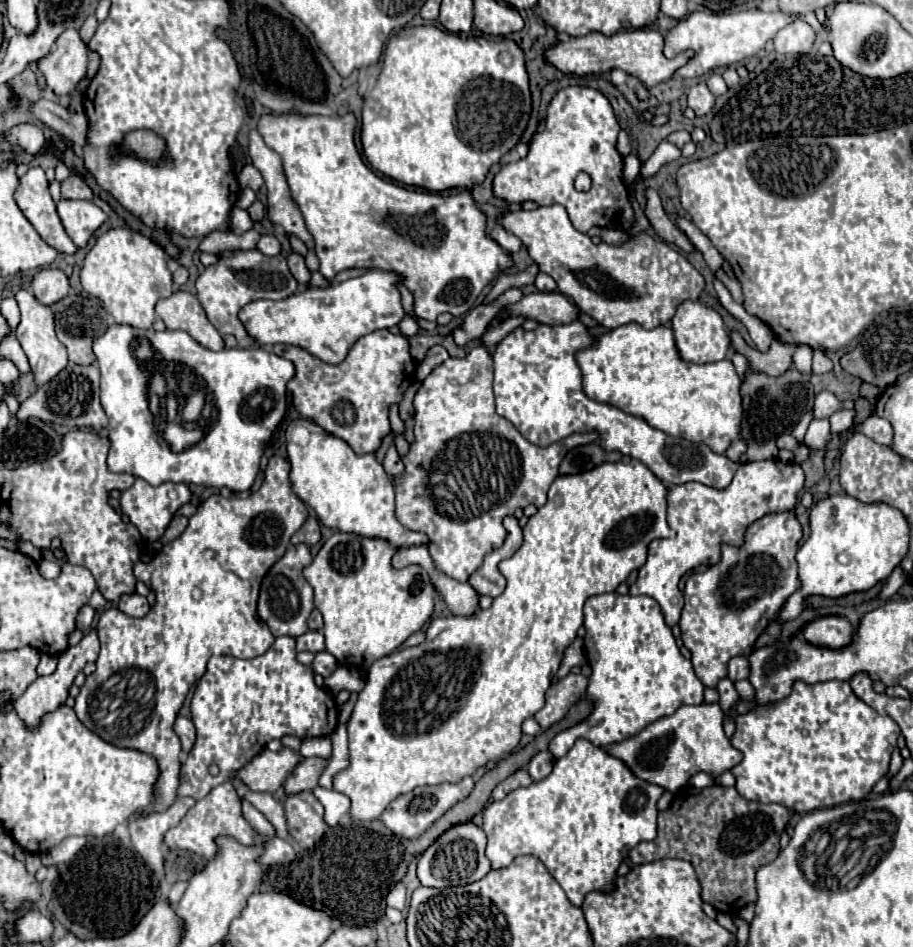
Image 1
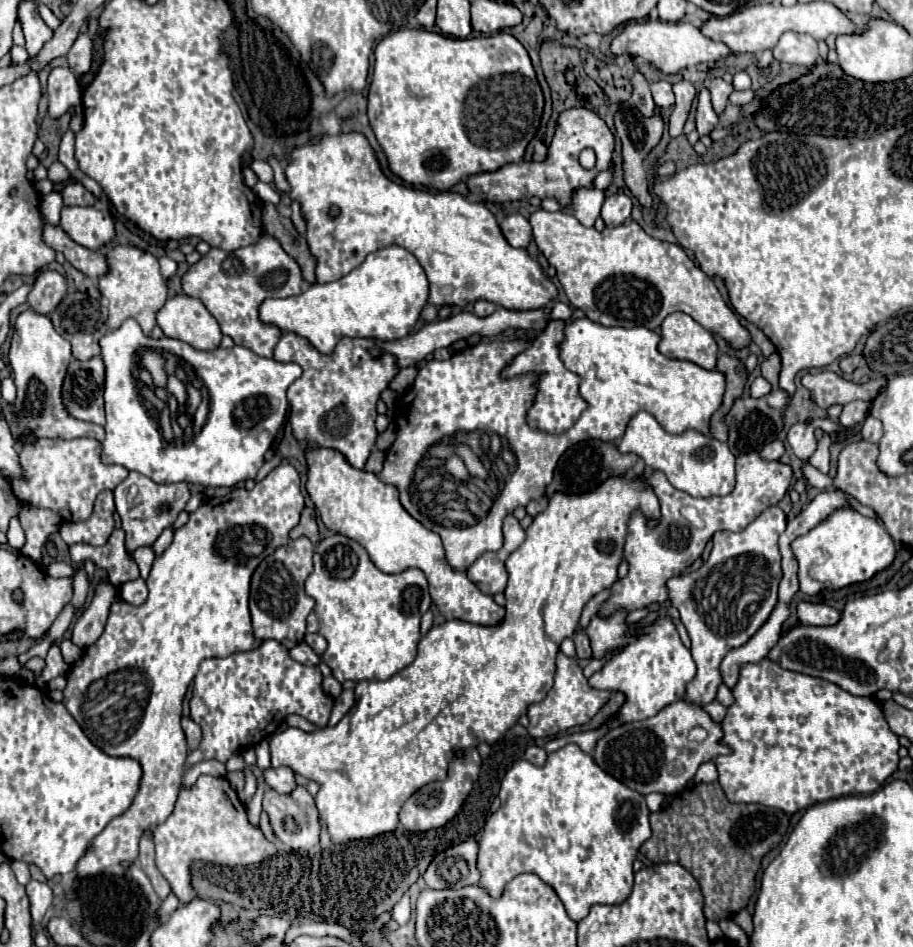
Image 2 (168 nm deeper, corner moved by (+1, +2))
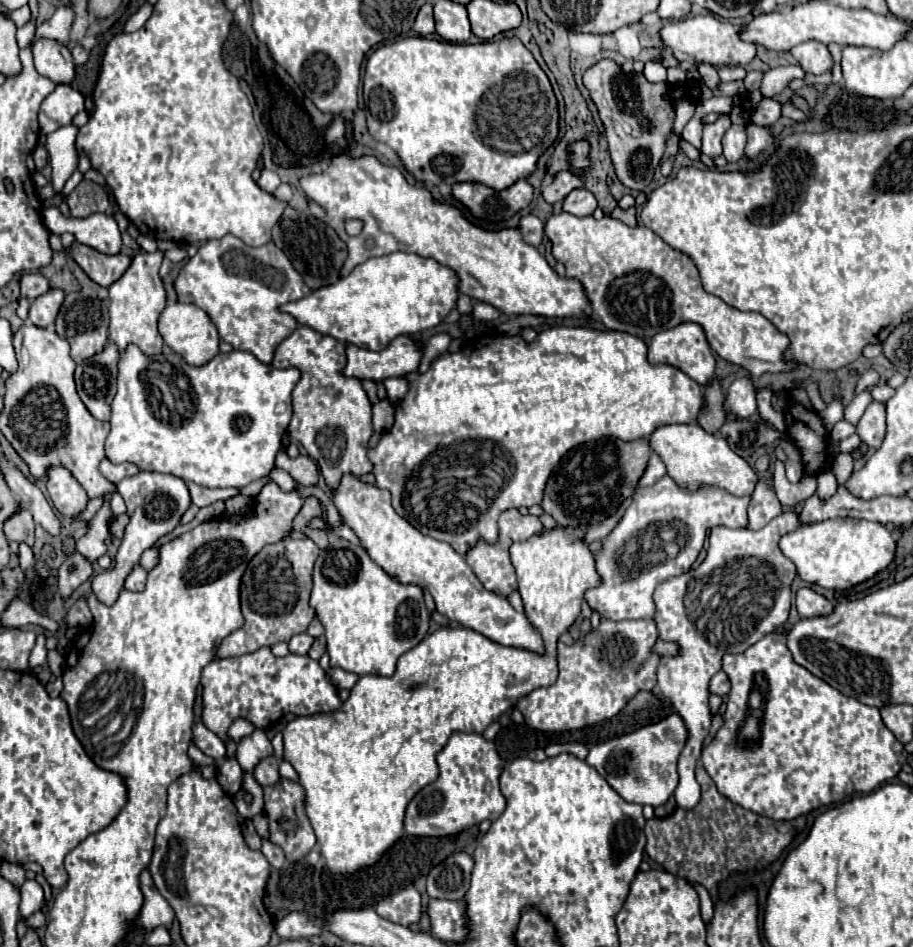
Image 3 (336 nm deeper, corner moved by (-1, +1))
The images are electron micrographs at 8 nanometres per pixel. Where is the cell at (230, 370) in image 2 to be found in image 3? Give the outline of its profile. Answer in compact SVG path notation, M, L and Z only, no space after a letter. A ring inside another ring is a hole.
M127 346L119 362L119 382L117 394L111 404L111 432L105 440L105 454L111 462L133 462L141 470L149 472L165 472L173 474L185 482L195 482L205 488L243 488L253 480L269 476L275 466L275 456L281 448L281 438L291 420L291 392L297 386L301 372L297 368L277 370L273 366L261 364L253 354L233 350L229 354L217 354L209 364L195 368L183 362L177 354L167 356L167 362L173 364L177 372L183 372L191 386L191 398L195 404L195 412L189 418L183 418L179 426L171 426L169 422L155 416L149 406L147 390L141 380L141 372L149 368L153 360L145 358L145 354L137 346Z

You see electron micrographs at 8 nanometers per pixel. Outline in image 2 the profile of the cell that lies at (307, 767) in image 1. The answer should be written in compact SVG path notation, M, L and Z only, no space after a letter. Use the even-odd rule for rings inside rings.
M277 767L277 769L267 769L265 773L263 773L263 777L265 777L265 783L271 787L271 789L275 789L277 793L289 793L289 791L293 791L295 787L297 787L297 783L295 783L295 773L289 769L289 767Z

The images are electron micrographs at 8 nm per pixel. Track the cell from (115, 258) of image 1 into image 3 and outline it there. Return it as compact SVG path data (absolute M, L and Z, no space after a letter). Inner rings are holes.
M157 250L153 254L139 252L127 272L109 286L109 340L115 342L121 350L127 348L127 344L135 344L143 350L147 356L157 356L163 350L163 338L157 332L157 320L165 308L165 290L163 282L159 278L159 266L163 260L163 252Z

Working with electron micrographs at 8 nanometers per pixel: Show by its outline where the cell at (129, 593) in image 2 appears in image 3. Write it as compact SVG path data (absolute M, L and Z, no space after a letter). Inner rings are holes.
M137 564L137 566L131 570L131 574L127 576L125 588L127 588L127 590L133 590L133 592L139 592L139 590L145 588L145 580L147 580L147 572Z

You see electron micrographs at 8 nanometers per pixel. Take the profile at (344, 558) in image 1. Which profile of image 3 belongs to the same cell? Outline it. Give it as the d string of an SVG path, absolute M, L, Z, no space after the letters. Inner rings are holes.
M331 536L329 548L321 550L315 562L311 606L325 628L331 666L337 666L345 672L355 672L359 676L391 676L399 656L415 648L415 644L419 644L429 632L429 610L423 600L423 590L415 584L401 584L393 580L369 558L363 546L355 546L337 536Z

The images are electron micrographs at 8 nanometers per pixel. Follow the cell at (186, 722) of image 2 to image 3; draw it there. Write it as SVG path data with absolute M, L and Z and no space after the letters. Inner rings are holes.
M195 724L193 726L193 740L207 756L211 756L217 762L223 760L223 756L225 756L225 742L217 734L213 734L209 728L205 728L203 724Z

